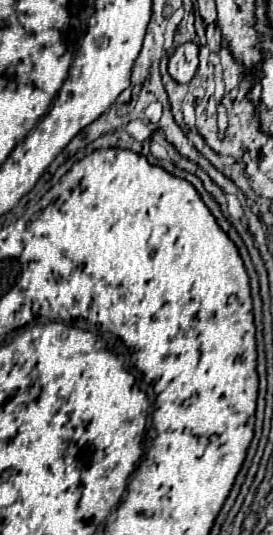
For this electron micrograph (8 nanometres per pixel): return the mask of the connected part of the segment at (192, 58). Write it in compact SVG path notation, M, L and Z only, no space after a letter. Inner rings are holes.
M196 43L180 45L168 63L172 79L176 79L178 83L188 83L196 75L196 69L198 69L198 45Z

